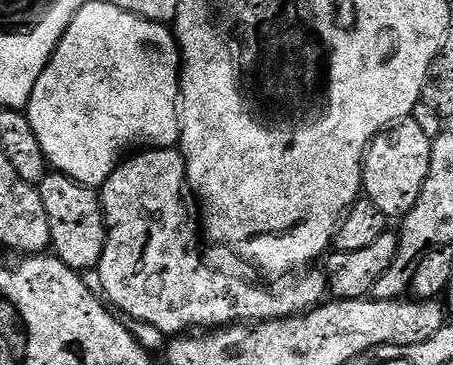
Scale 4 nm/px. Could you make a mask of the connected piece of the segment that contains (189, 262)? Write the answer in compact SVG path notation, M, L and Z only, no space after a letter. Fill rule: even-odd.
M177 148L148 149L127 156L100 187L106 241L103 243L102 257L96 266L96 274L98 273L98 281L102 284L101 296L111 306L114 304L113 308L119 314L127 313L132 320L143 321L162 333L182 335L187 331L209 331L235 323L279 321L281 317L296 317L299 313L315 308L327 296L328 286L321 272L307 272L302 275L307 277L300 278L283 293L269 293L254 285L233 285L228 278L221 277L208 266L202 265L198 258L198 247L194 243L190 209L186 206L186 188L186 165Z

